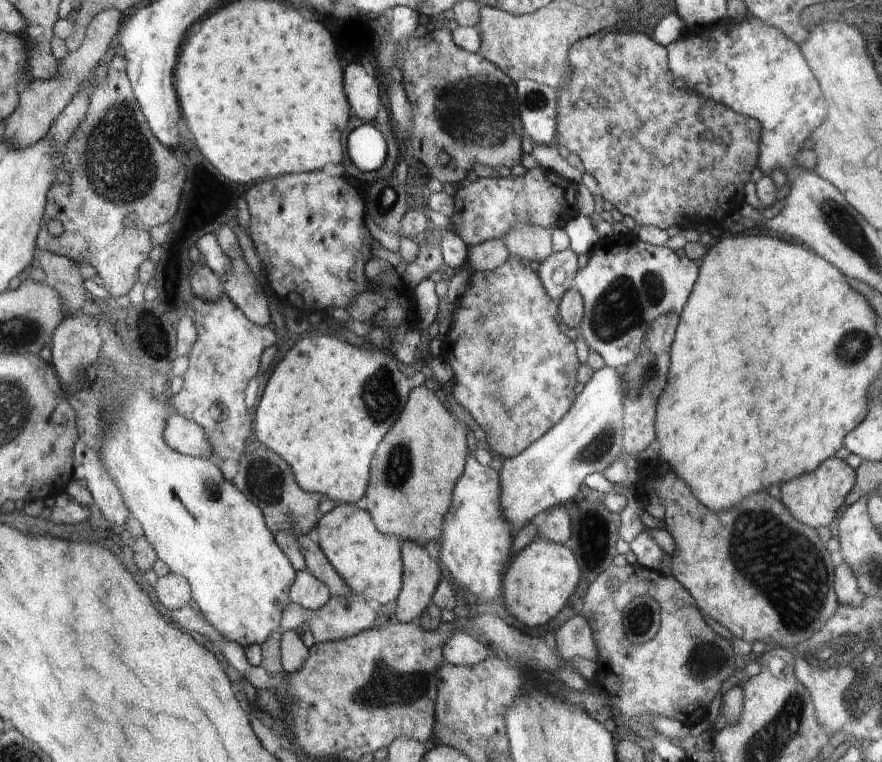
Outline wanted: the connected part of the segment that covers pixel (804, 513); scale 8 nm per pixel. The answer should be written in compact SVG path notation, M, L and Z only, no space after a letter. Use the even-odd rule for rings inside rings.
M828 458L816 472L804 474L800 478L794 478L786 484L782 484L782 502L786 508L790 508L790 514L798 518L798 522L812 528L824 528L838 517L838 508L845 503L845 498L852 490L855 479L855 470L843 459Z

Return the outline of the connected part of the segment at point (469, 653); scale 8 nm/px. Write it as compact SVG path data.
M455 632L453 637L446 641L444 648L445 661L456 666L474 666L486 658L486 646L482 646L472 635Z

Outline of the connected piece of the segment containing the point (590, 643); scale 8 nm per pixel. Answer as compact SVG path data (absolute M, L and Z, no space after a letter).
M576 615L555 633L558 650L564 659L572 660L574 656L583 656L595 660L597 656L592 628L587 620Z

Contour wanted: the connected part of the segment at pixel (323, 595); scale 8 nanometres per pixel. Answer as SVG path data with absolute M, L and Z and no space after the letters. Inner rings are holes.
M308 568L297 572L297 580L294 581L289 594L298 606L306 610L315 611L324 606L332 596L330 589L316 578Z

